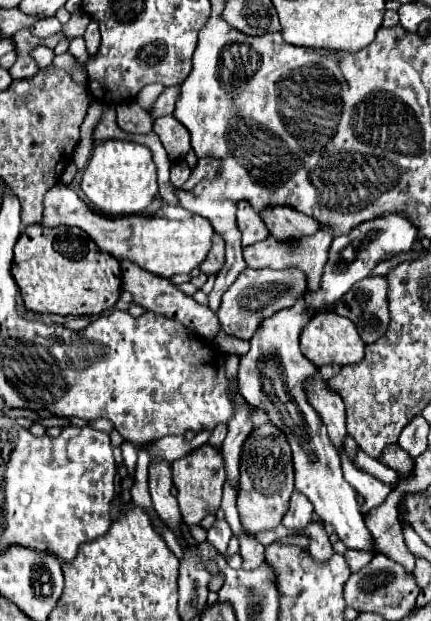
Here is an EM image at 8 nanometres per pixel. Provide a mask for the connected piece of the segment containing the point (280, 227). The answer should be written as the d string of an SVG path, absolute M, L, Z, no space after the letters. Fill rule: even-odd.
M269 206L261 210L261 218L265 220L269 232L277 240L307 236L313 234L319 226L317 222L313 222L313 218L307 218L299 210L293 210L291 206Z

